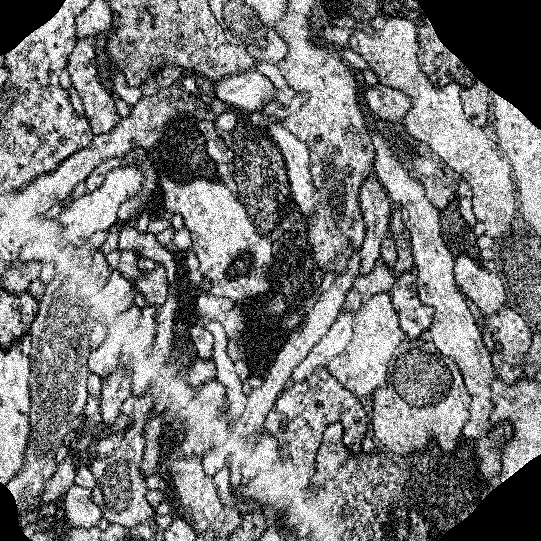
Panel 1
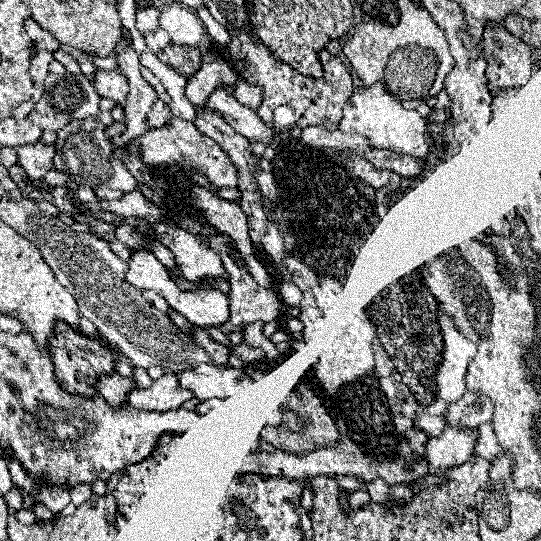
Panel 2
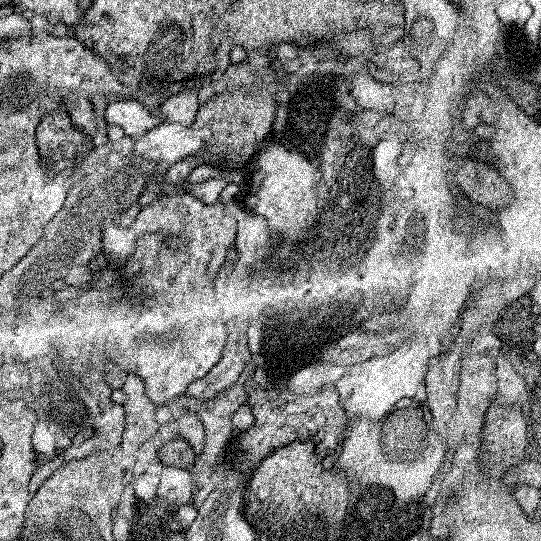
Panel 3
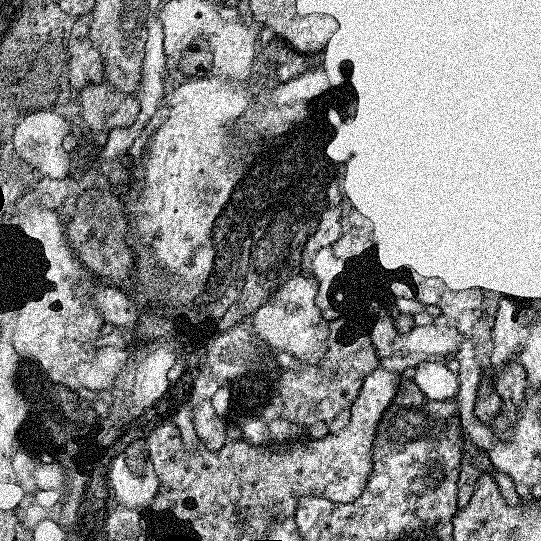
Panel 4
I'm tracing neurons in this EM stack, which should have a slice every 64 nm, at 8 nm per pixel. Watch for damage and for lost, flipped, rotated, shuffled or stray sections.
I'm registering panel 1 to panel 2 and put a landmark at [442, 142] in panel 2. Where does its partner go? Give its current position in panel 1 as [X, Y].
[408, 290]

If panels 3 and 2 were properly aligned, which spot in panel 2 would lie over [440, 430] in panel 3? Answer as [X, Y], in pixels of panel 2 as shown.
[445, 79]

